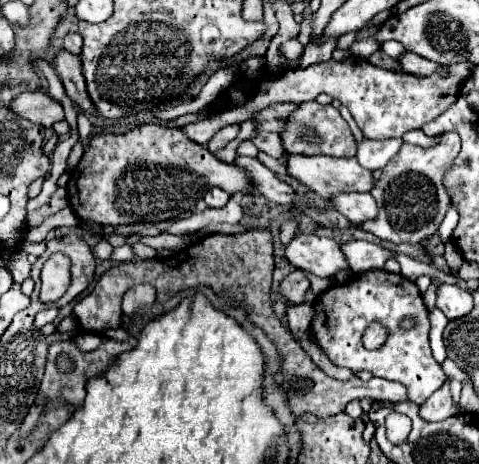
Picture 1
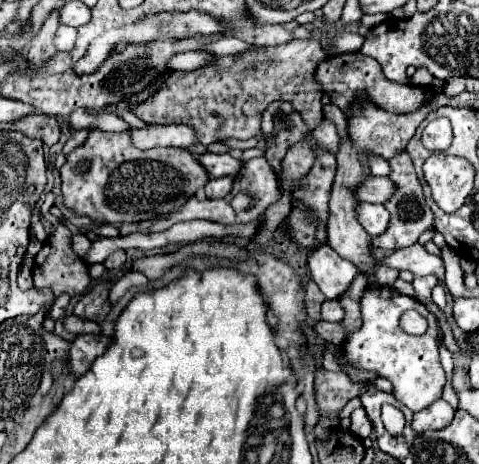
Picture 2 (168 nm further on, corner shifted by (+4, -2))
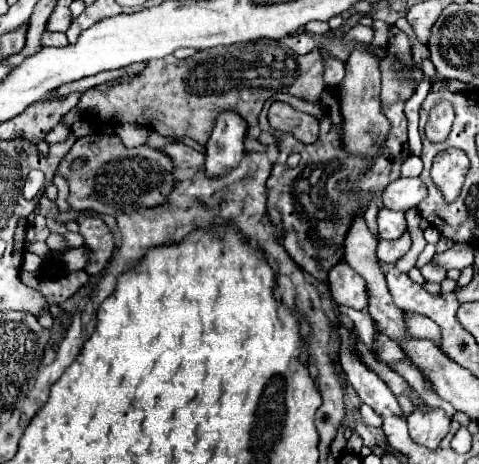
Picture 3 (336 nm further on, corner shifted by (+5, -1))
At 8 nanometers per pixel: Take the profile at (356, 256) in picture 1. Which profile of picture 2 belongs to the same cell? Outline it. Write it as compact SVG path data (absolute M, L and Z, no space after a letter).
M414 243L412 247L406 249L398 249L388 257L384 257L382 261L376 259L376 263L394 269L408 269L414 277L436 275L438 279L444 279L444 267L440 255L430 255L420 243Z

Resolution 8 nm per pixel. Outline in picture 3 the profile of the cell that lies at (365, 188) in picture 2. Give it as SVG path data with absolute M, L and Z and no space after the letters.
M399 178L385 188L383 202L389 210L411 210L417 208L419 202L427 196L427 186L421 178Z

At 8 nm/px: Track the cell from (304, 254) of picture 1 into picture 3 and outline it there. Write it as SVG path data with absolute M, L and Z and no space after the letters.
M339 262L331 272L329 272L329 292L333 300L341 306L349 306L355 310L365 310L367 308L367 284L365 280L345 262Z

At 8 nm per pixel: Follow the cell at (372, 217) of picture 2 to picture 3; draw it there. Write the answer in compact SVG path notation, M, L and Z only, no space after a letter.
M387 208L379 210L377 224L379 224L379 238L381 240L397 240L407 230L405 214L395 212L395 210L387 210Z

